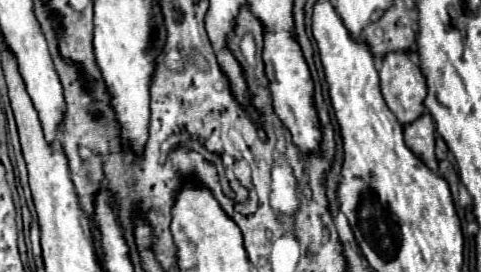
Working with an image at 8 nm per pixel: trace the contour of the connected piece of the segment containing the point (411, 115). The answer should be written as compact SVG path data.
M393 51L383 57L383 65L379 71L381 77L381 93L395 113L401 125L415 121L423 111L423 99L427 95L425 77L407 53Z

